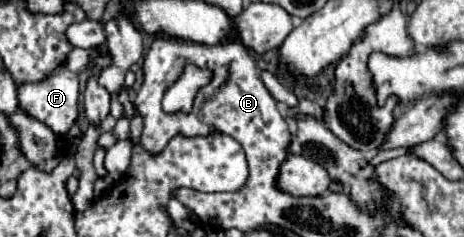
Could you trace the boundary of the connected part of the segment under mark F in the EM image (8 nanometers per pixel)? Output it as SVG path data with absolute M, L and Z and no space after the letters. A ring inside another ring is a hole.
M59 66L43 82L19 86L19 106L27 114L31 114L33 118L37 118L43 124L51 126L51 130L55 130L55 134L67 136L69 128L73 126L73 122L79 116L79 80L71 70L67 70L65 66Z

